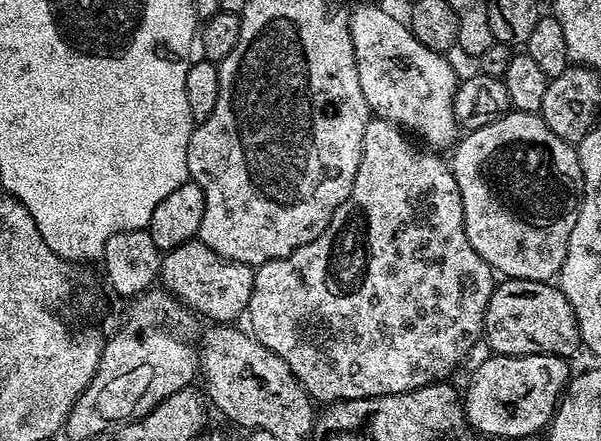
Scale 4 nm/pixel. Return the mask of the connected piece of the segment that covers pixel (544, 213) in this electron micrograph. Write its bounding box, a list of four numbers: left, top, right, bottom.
[449,111,583,282]

